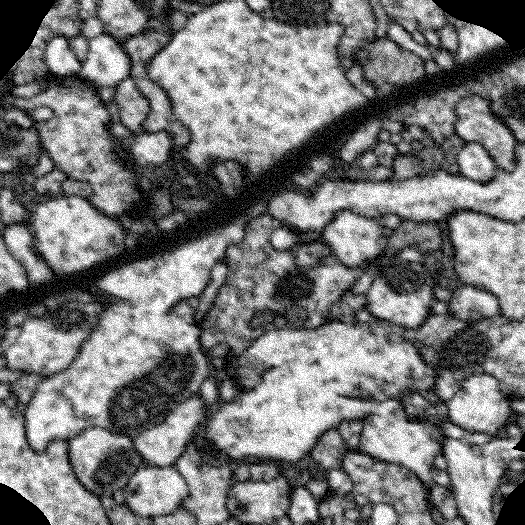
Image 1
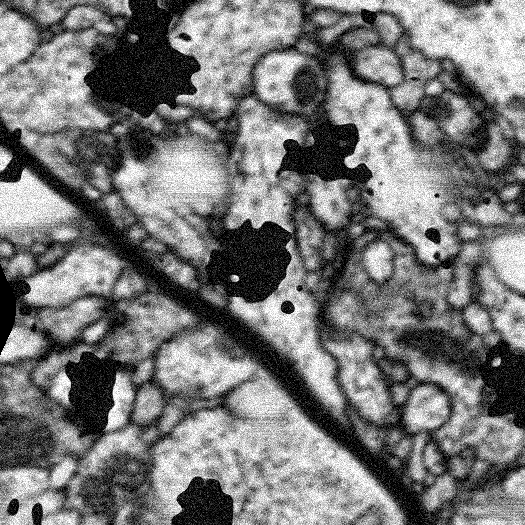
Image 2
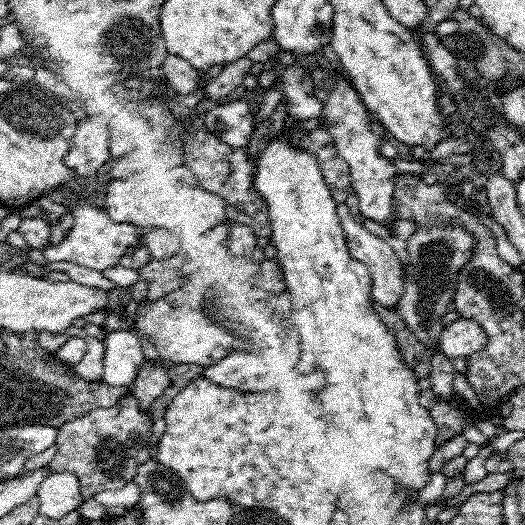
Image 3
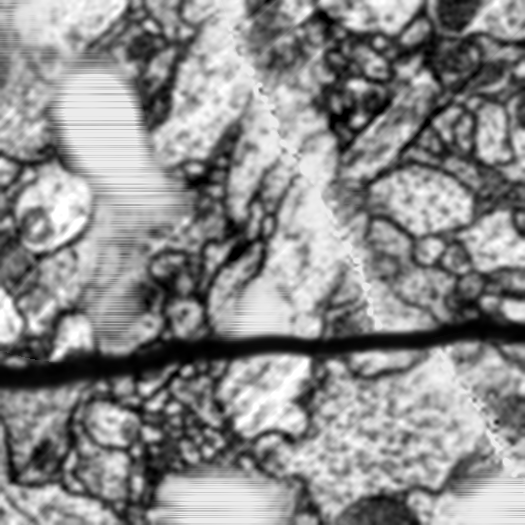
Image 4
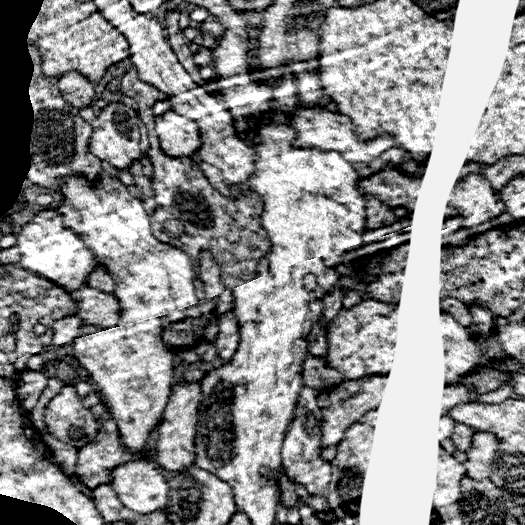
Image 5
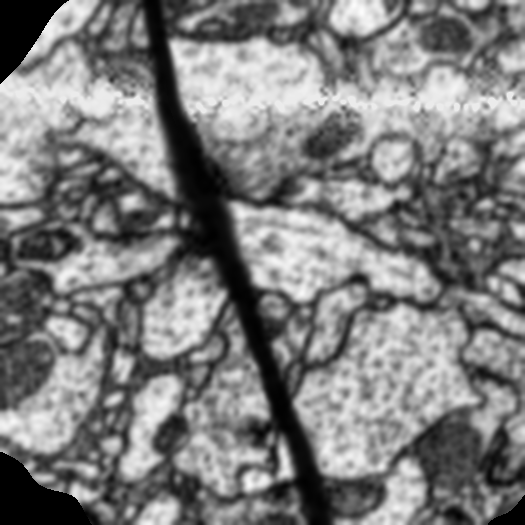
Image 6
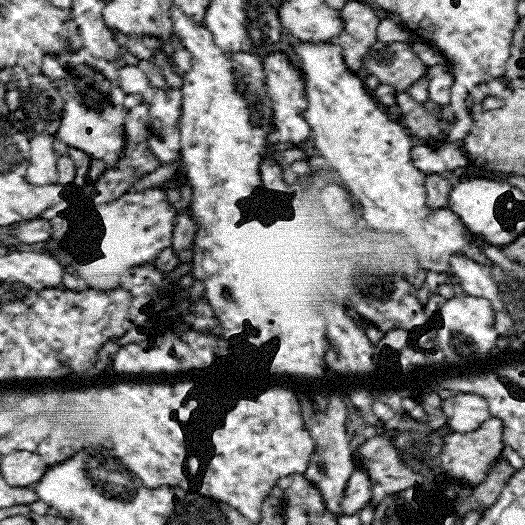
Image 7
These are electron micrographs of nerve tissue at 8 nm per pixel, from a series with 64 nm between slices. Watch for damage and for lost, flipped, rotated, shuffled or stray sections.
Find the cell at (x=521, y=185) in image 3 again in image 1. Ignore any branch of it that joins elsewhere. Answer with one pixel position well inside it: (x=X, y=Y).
(x=413, y=441)

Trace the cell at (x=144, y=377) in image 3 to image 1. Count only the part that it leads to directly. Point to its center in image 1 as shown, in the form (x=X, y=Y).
(x=133, y=107)

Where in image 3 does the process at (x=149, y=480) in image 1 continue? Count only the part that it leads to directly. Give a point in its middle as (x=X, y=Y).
(x=404, y=6)

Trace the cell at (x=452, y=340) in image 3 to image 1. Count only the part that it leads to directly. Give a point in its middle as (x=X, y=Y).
(x=354, y=238)

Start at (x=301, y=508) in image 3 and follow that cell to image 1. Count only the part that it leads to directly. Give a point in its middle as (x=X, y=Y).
(x=267, y=94)

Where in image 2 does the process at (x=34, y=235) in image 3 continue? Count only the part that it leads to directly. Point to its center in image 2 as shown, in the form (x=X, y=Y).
(x=25, y=265)

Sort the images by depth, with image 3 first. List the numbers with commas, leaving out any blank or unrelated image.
3, 4, 2, 6, 7, 5, 1

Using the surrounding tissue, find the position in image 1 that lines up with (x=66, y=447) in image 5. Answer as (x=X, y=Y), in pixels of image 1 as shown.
(x=241, y=521)

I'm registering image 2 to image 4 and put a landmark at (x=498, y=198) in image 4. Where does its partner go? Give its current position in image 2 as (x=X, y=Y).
(x=88, y=234)

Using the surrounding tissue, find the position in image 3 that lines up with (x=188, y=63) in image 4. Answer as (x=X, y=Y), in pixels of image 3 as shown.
(x=416, y=59)

